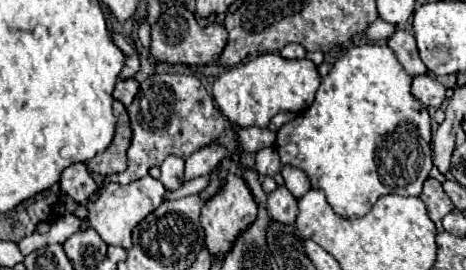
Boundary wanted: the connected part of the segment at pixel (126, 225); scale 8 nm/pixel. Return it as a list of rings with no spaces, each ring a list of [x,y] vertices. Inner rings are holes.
[[[144,176],[140,180],[134,180],[126,186],[110,182],[98,196],[96,202],[92,202],[88,206],[88,222],[90,226],[100,234],[100,238],[108,244],[108,246],[122,246],[122,248],[130,248],[132,240],[130,240],[130,232],[134,230],[134,226],[138,222],[142,222],[154,208],[158,208],[158,204],[162,202],[164,196],[164,188],[160,184],[160,180],[154,180],[152,176]]]

